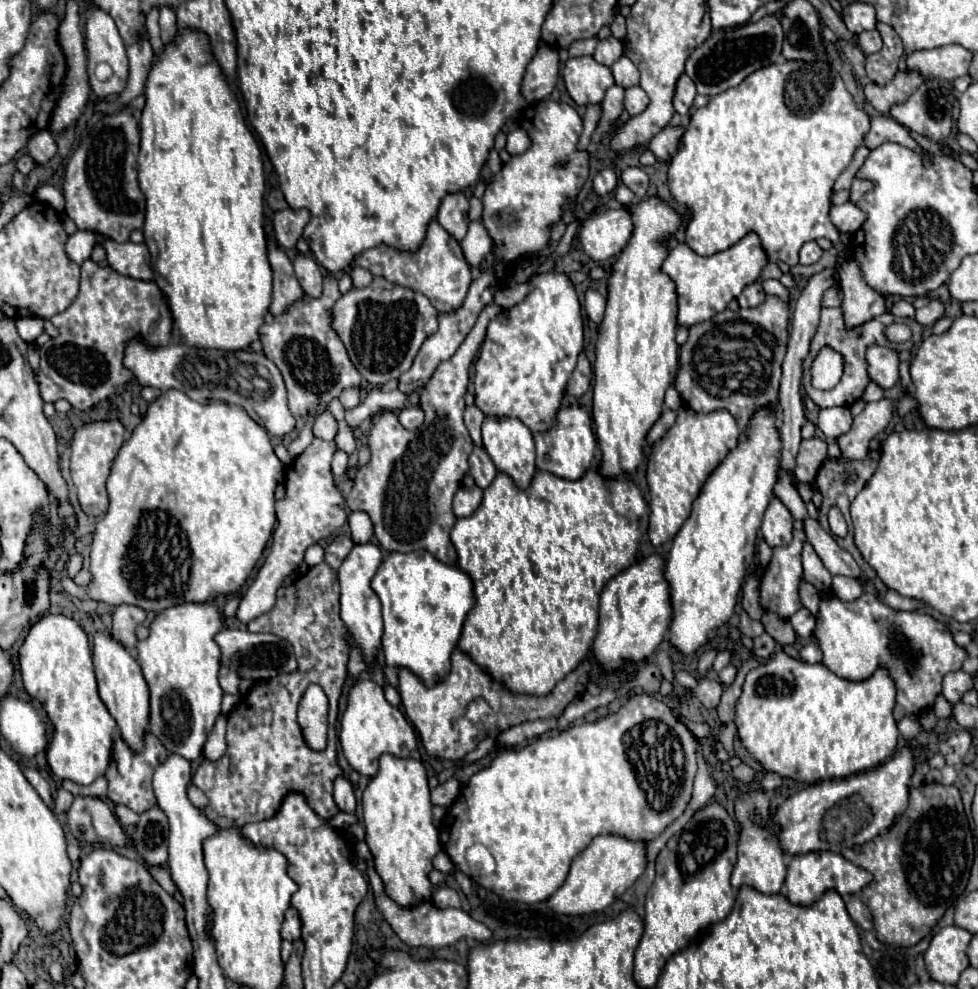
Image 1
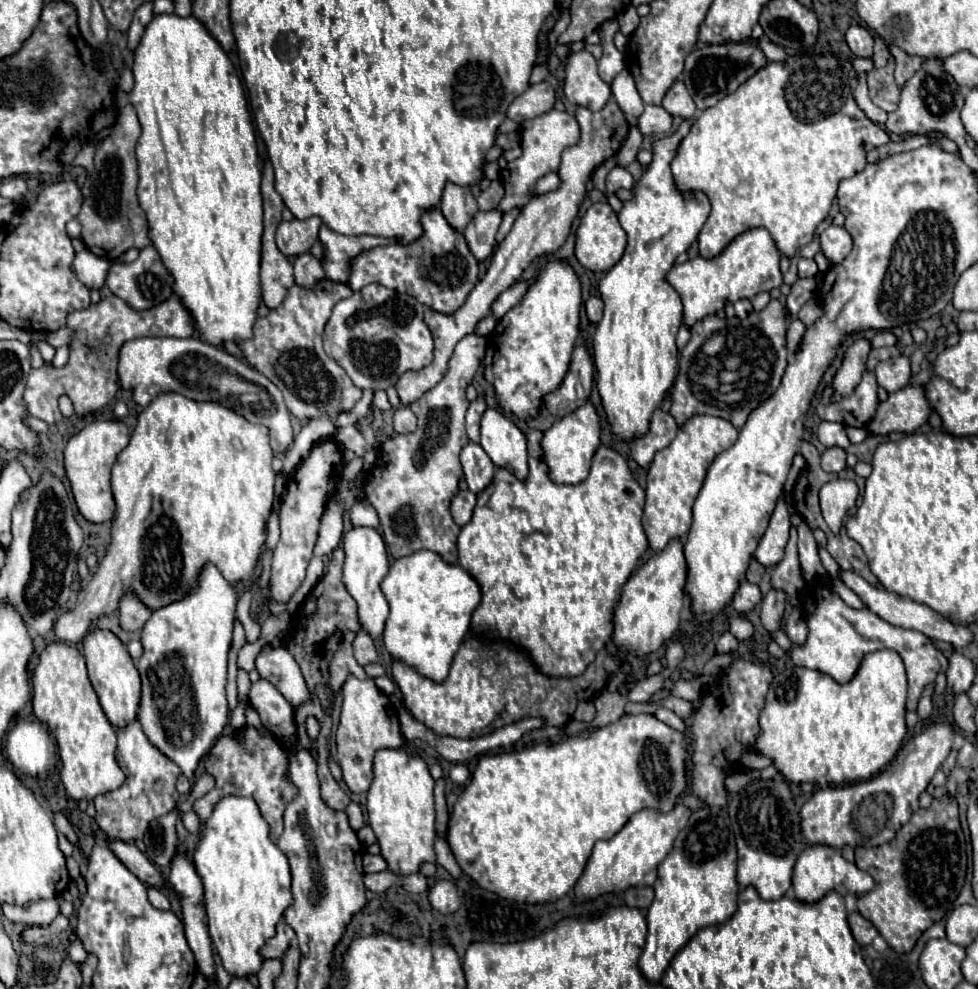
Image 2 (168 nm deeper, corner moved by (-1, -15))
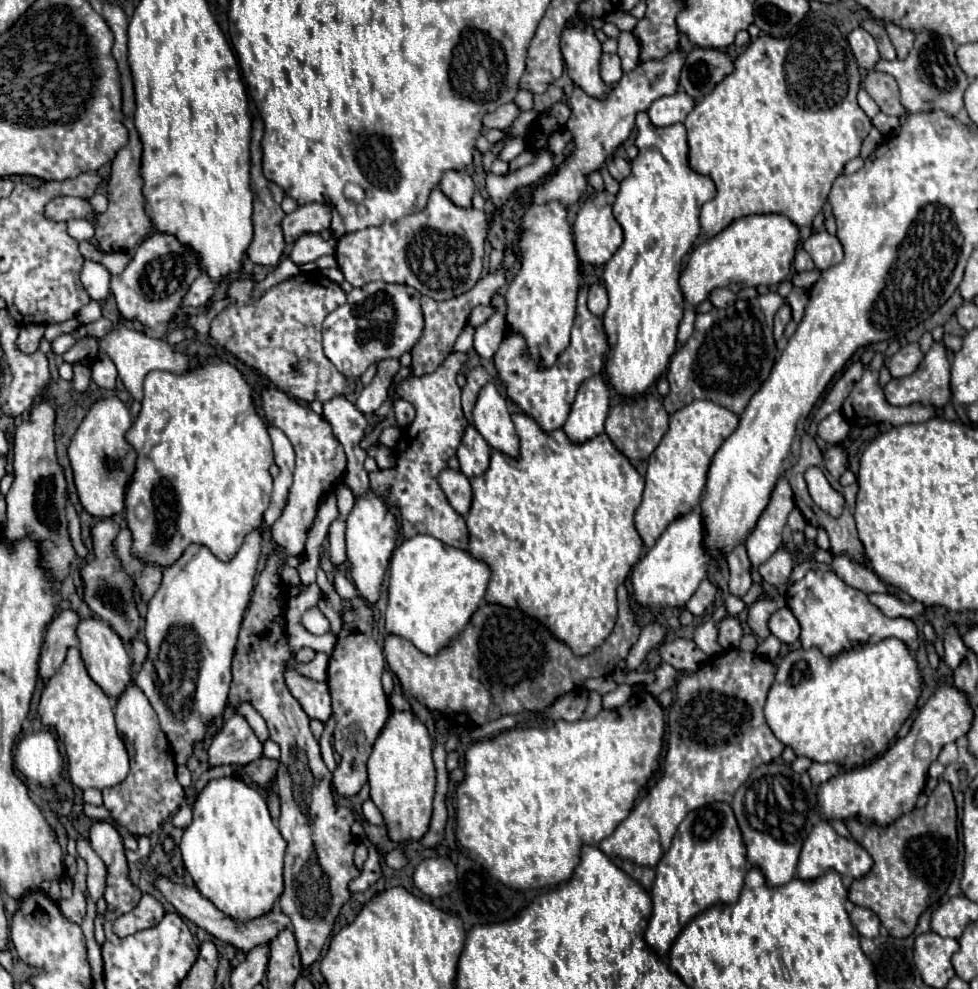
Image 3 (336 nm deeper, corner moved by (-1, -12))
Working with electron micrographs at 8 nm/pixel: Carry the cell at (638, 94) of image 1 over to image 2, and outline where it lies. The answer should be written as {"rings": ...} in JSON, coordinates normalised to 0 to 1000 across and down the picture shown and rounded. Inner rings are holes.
{"rings":[[[660,106],[660,112],[651,120],[651,130],[657,137],[664,137],[664,134],[680,134],[680,132],[686,130],[686,122],[688,122],[688,118],[678,108]]]}

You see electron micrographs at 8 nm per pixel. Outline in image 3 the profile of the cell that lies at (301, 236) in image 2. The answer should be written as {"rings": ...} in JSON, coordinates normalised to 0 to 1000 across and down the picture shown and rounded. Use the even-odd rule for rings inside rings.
{"rings":[[[334,204],[310,206],[302,214],[291,218],[287,229],[293,245],[302,245],[308,237],[314,237],[314,235],[324,237],[338,229],[338,206]]]}

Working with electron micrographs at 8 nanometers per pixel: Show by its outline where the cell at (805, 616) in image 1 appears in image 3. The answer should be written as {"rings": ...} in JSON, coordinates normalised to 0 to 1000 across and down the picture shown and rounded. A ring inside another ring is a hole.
{"rings":[[[805,613],[794,617],[792,621],[788,621],[784,635],[801,651],[813,651],[817,647],[817,637],[819,637],[817,629],[815,629],[815,625],[811,623],[811,619]]]}

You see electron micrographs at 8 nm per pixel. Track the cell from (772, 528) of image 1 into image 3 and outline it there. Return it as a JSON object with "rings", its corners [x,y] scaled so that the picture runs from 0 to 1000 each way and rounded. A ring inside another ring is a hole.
{"rings":[[[799,481],[788,497],[788,506],[784,514],[778,518],[770,538],[762,544],[764,560],[768,566],[768,583],[770,588],[779,588],[780,585],[774,577],[774,572],[780,570],[801,548],[799,538],[805,530],[805,522],[811,516],[811,497],[805,485]]]}

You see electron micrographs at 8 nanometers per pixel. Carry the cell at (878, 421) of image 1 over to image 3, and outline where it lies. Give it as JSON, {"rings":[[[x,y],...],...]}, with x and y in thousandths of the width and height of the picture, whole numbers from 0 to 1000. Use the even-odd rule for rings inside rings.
{"rings":[[[954,346],[952,354],[946,358],[944,366],[940,368],[940,372],[931,380],[913,382],[905,388],[905,402],[913,411],[931,411],[931,408],[940,406],[940,408],[952,408],[956,413],[964,413],[972,402],[970,374],[972,374],[972,368],[970,368],[966,350],[962,346]]]}

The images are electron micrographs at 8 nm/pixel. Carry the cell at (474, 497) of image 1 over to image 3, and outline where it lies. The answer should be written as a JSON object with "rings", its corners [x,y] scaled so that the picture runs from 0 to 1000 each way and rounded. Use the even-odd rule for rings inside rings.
{"rings":[[[455,473],[453,477],[449,477],[447,487],[449,487],[451,495],[455,497],[459,510],[471,522],[475,522],[482,514],[482,489],[480,489],[478,481],[473,481],[473,477],[469,477],[469,475]]]}

